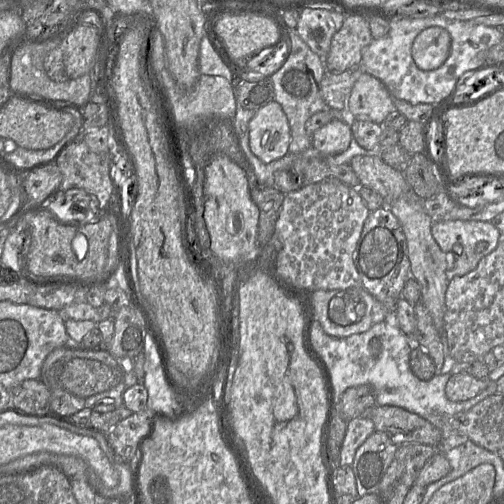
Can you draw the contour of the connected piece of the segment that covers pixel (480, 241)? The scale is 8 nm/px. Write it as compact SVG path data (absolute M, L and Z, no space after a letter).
M434 220L431 232L446 255L449 281L456 276L463 276L474 270L483 257L496 249L502 239L499 230L491 222L486 221Z

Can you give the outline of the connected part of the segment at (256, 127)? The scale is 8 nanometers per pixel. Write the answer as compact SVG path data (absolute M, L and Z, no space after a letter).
M271 101L256 111L249 122L250 149L262 162L270 163L289 151L291 129L282 106Z

